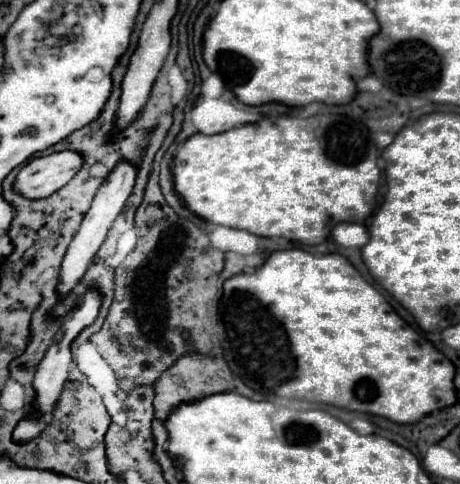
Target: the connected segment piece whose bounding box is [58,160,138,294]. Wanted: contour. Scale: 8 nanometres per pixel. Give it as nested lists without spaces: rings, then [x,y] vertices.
[[[120,160],[118,166],[116,166],[116,168],[108,174],[108,178],[102,182],[100,190],[98,190],[96,196],[94,196],[94,202],[92,202],[90,210],[88,210],[86,216],[84,216],[84,222],[82,222],[80,230],[76,232],[76,236],[74,236],[74,240],[70,242],[68,252],[66,252],[64,260],[62,260],[60,286],[58,286],[58,292],[60,292],[60,294],[68,294],[70,290],[74,290],[74,288],[80,284],[80,280],[82,280],[82,276],[84,276],[88,264],[92,262],[94,254],[98,252],[100,244],[104,242],[104,238],[106,238],[106,234],[108,234],[112,222],[114,222],[116,216],[122,212],[122,208],[124,208],[128,196],[132,194],[132,188],[134,188],[134,184],[136,184],[136,176],[138,176],[138,166],[132,164],[132,162],[128,162],[128,160]]]

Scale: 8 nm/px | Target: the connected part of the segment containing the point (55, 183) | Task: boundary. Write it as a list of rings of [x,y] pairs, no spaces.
[[[74,150],[30,160],[16,178],[14,188],[26,198],[44,198],[60,190],[82,168],[84,158]]]

